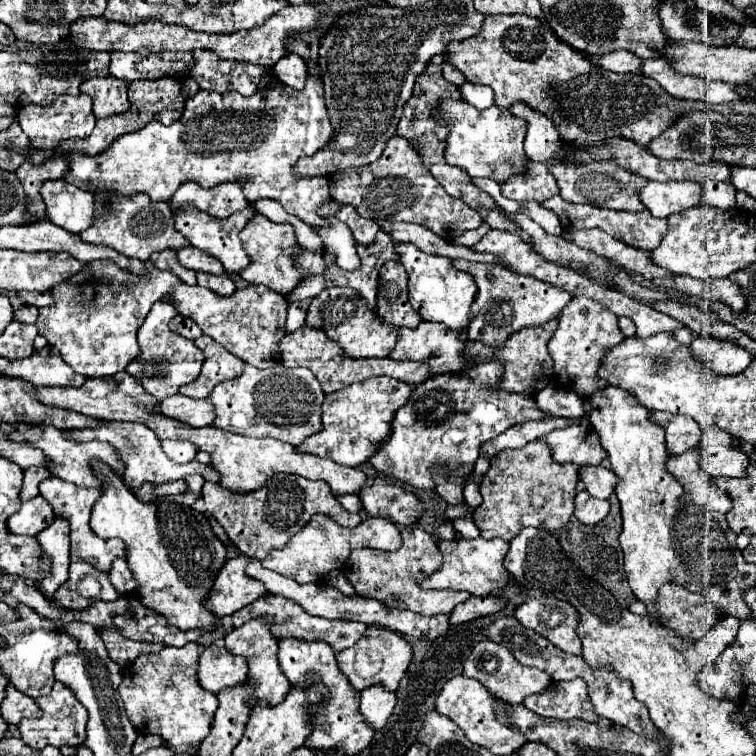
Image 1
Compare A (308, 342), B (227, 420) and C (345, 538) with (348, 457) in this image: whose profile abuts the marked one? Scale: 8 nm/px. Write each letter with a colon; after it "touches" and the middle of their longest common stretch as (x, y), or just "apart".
A: touches (372, 377)
B: touches (321, 422)
C: apart

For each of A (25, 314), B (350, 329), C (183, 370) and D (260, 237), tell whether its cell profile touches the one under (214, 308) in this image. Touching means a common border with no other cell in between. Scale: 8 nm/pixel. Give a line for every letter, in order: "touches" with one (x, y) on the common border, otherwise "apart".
A: touches (37, 315)
B: touches (285, 317)
C: touches (143, 322)
D: touches (269, 289)

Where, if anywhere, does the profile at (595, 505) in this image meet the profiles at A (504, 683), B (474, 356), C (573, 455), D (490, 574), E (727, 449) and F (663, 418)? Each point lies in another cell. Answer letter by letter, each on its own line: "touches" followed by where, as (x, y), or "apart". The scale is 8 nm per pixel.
A: apart
B: apart
C: apart
D: apart
E: apart
F: apart

